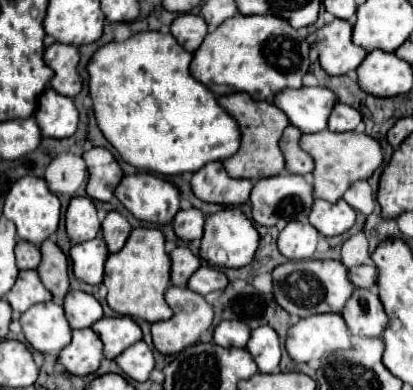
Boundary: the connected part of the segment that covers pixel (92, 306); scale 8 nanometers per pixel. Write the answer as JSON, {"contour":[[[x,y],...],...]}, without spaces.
{"contour":[[[67,292],[63,298],[63,308],[71,328],[89,328],[103,316],[101,304],[87,292]]]}

